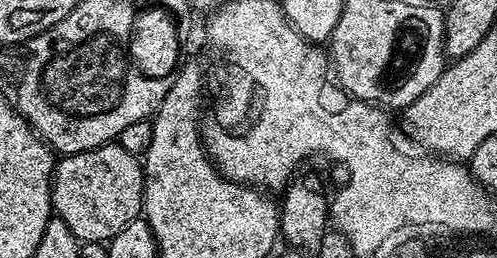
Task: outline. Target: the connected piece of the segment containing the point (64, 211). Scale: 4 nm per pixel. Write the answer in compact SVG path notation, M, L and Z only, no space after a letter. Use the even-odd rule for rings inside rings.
M116 142L99 146L90 152L61 156L53 169L53 210L56 219L67 222L71 234L79 241L108 242L118 236L132 220L142 215L145 206L145 169L142 161Z

